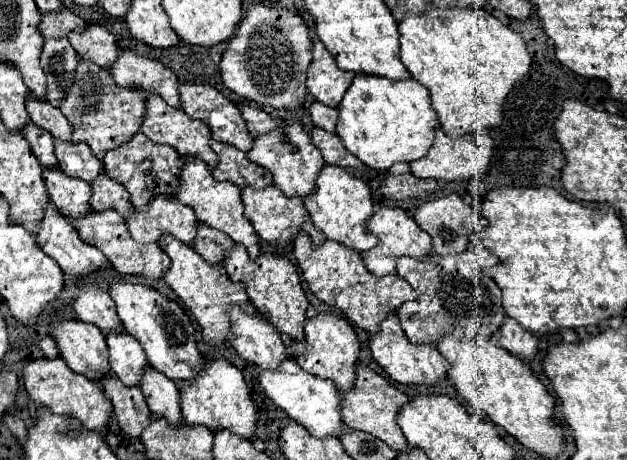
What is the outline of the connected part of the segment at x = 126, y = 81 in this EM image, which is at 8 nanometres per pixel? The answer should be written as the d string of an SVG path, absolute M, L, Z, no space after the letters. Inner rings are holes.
M122 49L110 65L110 75L122 87L138 87L164 97L172 107L180 107L178 101L178 77L160 61L138 55L132 49Z

